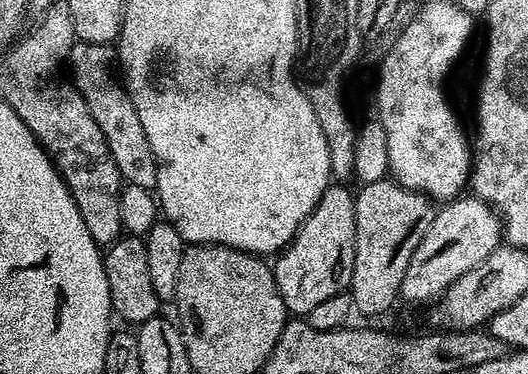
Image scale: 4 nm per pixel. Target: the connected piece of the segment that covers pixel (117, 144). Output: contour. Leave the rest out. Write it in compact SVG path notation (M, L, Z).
M78 41L70 50L68 71L72 82L84 97L92 117L96 117L96 125L100 125L100 133L104 133L104 141L108 141L108 149L116 161L116 169L120 169L126 183L154 191L158 186L158 158L152 153L152 145L148 145L148 133L144 133L134 102L120 82L115 67L115 56L107 44Z

